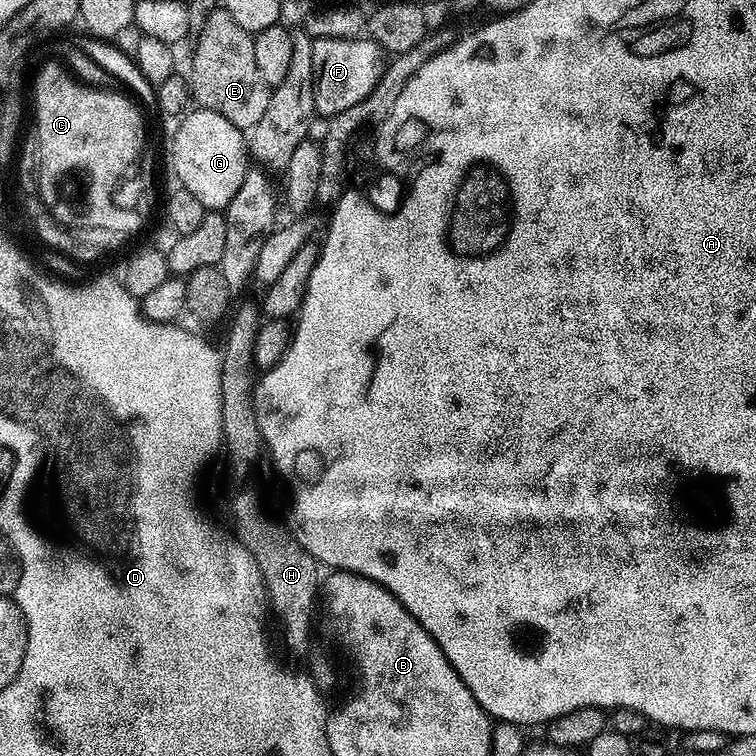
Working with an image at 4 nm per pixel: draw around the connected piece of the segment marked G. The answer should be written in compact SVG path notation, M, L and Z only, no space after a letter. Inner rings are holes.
M202 107L189 111L180 122L172 136L172 168L180 179L179 187L190 190L205 210L227 208L250 171L245 133L226 122L222 114L214 114L214 110Z

